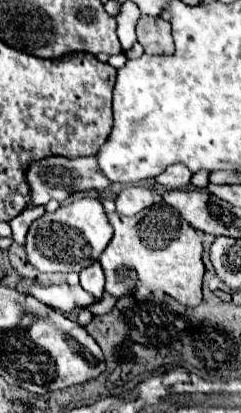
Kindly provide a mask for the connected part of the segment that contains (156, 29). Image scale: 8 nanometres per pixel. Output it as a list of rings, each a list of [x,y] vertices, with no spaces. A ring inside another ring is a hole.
[[[140,16],[136,26],[138,42],[144,46],[146,54],[168,54],[174,52],[174,42],[170,34],[170,22],[154,16]]]

